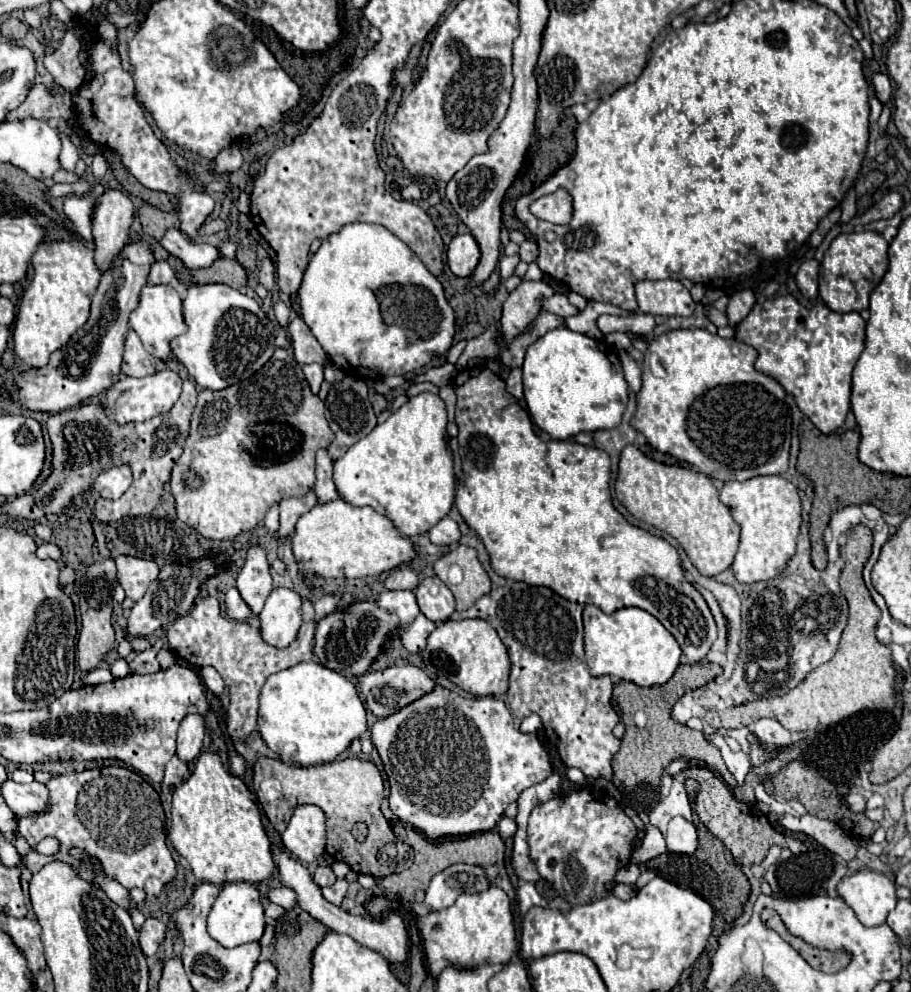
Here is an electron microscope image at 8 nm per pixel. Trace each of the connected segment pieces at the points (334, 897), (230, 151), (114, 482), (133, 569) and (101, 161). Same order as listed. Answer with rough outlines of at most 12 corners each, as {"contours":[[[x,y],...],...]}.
{"contours":[[[339,878],[333,886],[323,888],[323,896],[341,906],[349,888],[347,878]],[[238,144],[221,150],[215,172],[233,172],[243,163]],[[127,466],[109,468],[95,480],[95,490],[117,500],[131,482]],[[117,558],[117,578],[127,598],[141,600],[157,578],[153,560]],[[95,155],[91,168],[93,175],[101,179],[108,169],[105,157]]]}

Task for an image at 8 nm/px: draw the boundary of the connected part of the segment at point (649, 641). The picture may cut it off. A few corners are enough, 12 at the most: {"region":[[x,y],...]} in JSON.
{"region":[[585,606],[593,676],[665,684],[673,634],[641,608]]}

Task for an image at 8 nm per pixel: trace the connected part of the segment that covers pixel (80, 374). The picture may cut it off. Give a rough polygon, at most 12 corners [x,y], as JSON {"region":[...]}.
{"region":[[127,244],[91,316],[11,398],[57,414],[113,386],[151,248]]}

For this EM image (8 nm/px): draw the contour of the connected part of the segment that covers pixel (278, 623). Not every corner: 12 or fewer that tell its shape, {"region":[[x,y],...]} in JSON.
{"region":[[289,588],[269,594],[261,638],[289,646],[301,626],[301,596]]}

